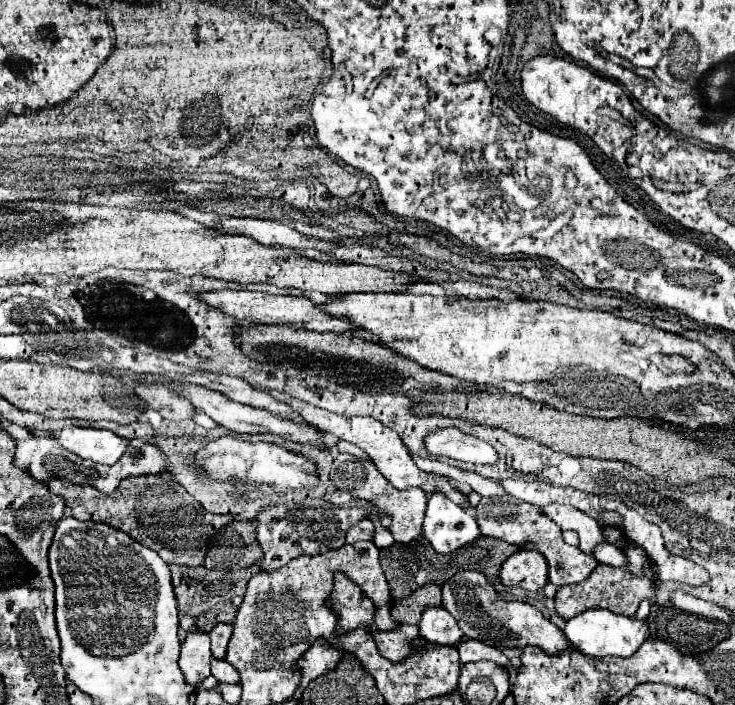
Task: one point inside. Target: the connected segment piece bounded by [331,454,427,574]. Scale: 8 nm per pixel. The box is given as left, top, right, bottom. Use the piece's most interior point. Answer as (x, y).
(406, 508)

